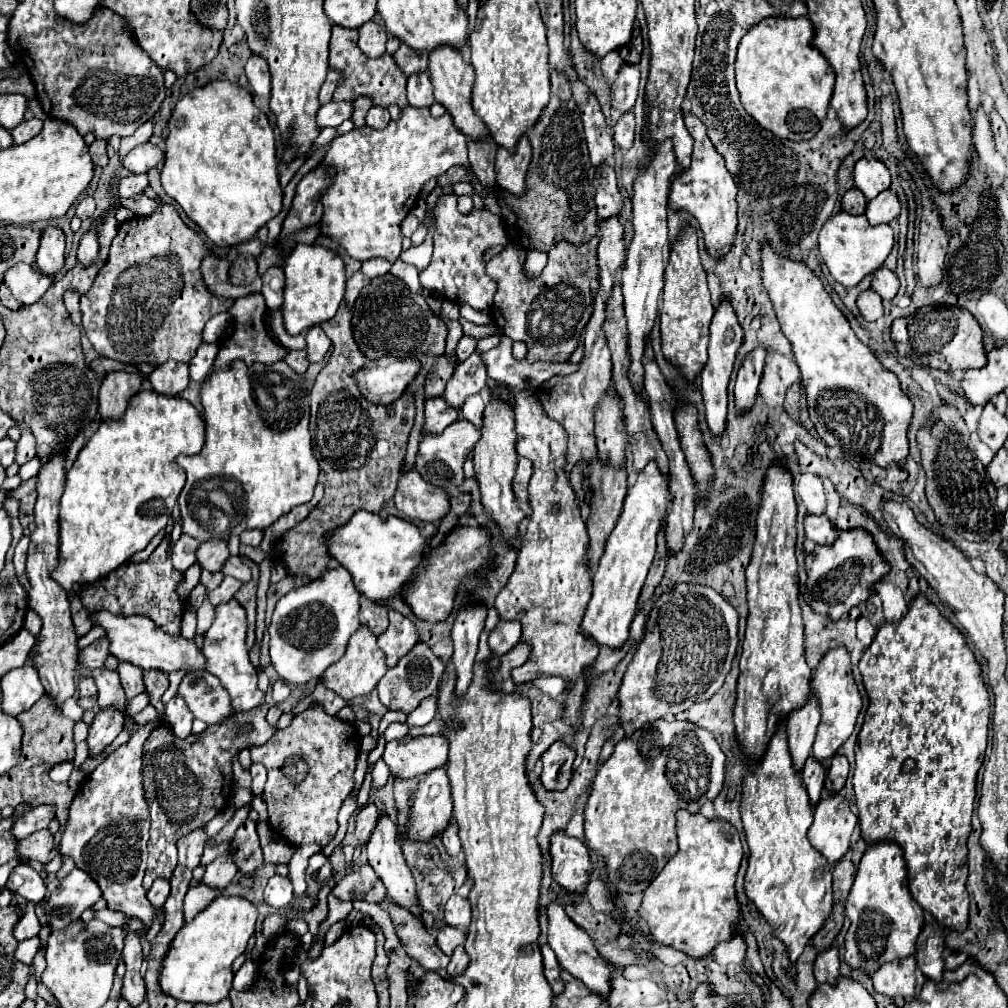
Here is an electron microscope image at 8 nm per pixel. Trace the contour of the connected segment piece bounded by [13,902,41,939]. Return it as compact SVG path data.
M27 902L25 915L14 927L13 935L16 939L17 937L34 937L40 932L41 925L35 914L35 905L35 902Z

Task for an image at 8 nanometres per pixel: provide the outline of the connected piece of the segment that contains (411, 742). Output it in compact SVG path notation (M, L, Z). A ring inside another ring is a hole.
M444 736L400 738L386 742L382 760L388 764L394 778L414 778L434 768L442 768L448 760L448 740Z

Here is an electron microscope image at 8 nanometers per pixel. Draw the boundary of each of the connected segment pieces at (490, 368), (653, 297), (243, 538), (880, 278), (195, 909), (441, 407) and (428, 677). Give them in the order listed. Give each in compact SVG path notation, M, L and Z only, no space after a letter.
M502 336L502 344L484 352L482 360L486 364L488 378L494 382L506 384L510 388L524 388L532 386L538 390L544 382L548 382L552 376L568 376L570 372L578 370L578 364L570 362L534 362L528 364L528 360L516 360L512 354L512 340L508 336Z
M664 140L656 146L656 156L650 166L638 176L634 182L634 238L626 254L626 264L622 272L622 292L624 292L624 312L626 312L626 328L628 328L628 378L636 394L644 390L644 364L642 356L646 350L646 342L658 318L658 300L664 288L664 244L668 238L666 228L666 212L668 212L668 194L670 194L670 180L676 174L678 164L672 150L670 140Z
M250 529L240 534L240 541L246 545L258 547L263 539L264 530Z
M880 268L880 270L874 272L872 290L878 292L884 302L890 302L896 296L898 288L900 288L900 282L898 282L898 278L896 278L894 272L890 272L888 268Z
M198 884L196 888L190 888L186 898L184 898L184 918L186 918L186 922L192 920L198 912L202 912L216 896L218 896L218 892L206 888L206 884Z
M428 398L424 402L424 426L422 426L422 434L426 434L426 432L440 434L454 420L458 420L458 410L448 406L444 402L444 398Z
M416 644L412 652L408 652L400 662L398 666L390 668L384 678L378 682L378 694L380 694L380 700L382 704L388 708L388 710L402 710L406 714L410 714L424 698L432 696L436 690L438 690L438 680L444 672L444 662L438 660L432 650L426 646L426 644Z

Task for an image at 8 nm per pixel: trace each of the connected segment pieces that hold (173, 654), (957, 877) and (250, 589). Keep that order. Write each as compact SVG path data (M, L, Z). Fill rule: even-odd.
M106 610L92 614L92 624L102 626L106 630L106 638L110 640L110 654L114 654L120 662L130 662L142 670L160 670L160 672L174 672L174 670L204 670L206 660L200 648L192 640L186 638L172 638L162 632L150 618L146 616L114 616Z
M916 596L908 608L908 612L904 614L902 620L898 622L884 622L872 644L864 650L862 658L860 658L860 672L864 678L864 688L868 692L870 698L870 706L866 710L866 718L862 724L862 730L858 734L858 744L856 744L856 770L854 770L854 794L856 794L856 806L858 806L858 820L860 820L860 828L862 828L862 838L868 844L874 842L884 842L884 840L892 840L896 844L902 846L904 856L906 856L906 864L908 864L908 884L910 884L910 892L914 896L914 900L928 910L938 924L950 928L950 930L964 930L968 926L968 906L970 906L970 898L966 892L966 880L968 880L968 836L972 832L972 810L974 810L974 798L976 798L976 776L978 770L982 766L984 760L984 750L986 750L986 738L988 738L988 718L990 718L990 700L988 700L988 692L986 686L982 682L980 676L980 666L972 654L972 650L966 646L964 636L960 634L960 630L956 626L952 626L942 614L940 610L930 604L924 596ZM912 758L914 760L914 768L910 772L904 772L904 762Z
M242 556L241 560L252 570L252 579L250 582L243 584L241 589L235 594L234 598L245 608L247 613L248 640L246 640L246 646L248 646L248 652L250 652L256 640L256 593L259 578L259 566L245 556Z

